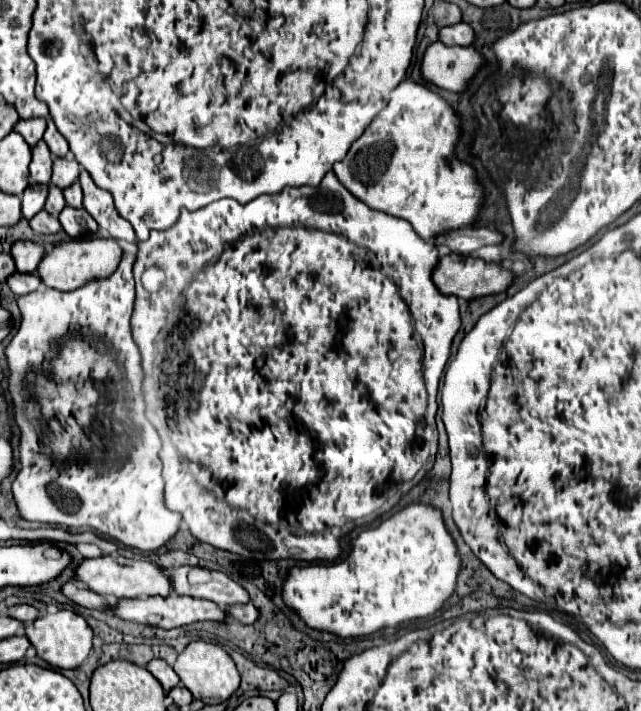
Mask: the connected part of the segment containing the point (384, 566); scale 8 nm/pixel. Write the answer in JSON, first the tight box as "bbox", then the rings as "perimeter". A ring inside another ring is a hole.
{"bbox":[282,502,462,638],"perimeter":[[[410,502],[376,528],[362,530],[352,540],[350,554],[342,562],[290,568],[282,584],[282,600],[312,630],[330,632],[338,638],[360,638],[384,628],[396,628],[402,622],[434,616],[456,592],[460,568],[462,558],[444,524],[442,510],[432,504]]]}

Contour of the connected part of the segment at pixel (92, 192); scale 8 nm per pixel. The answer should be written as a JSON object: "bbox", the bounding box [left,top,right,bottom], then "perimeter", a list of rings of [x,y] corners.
{"bbox":[78,170,136,242],"perimeter":[[[86,170],[80,172],[78,178],[82,190],[84,190],[84,208],[86,212],[98,222],[102,230],[106,230],[116,242],[136,242],[134,230],[126,220],[122,220],[114,208],[110,192],[98,188],[94,180],[90,180],[90,174]]]}

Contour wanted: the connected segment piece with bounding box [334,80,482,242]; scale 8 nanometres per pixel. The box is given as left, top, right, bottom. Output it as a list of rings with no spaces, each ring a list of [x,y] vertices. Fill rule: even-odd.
[[[404,80],[398,84],[398,92],[392,94],[388,106],[372,120],[364,134],[350,146],[346,158],[334,164],[334,174],[358,200],[366,206],[408,220],[414,232],[424,240],[432,242],[436,234],[470,226],[482,206],[482,186],[476,182],[474,170],[468,164],[458,162],[452,156],[452,148],[458,140],[458,118],[452,108],[432,90],[422,84]]]

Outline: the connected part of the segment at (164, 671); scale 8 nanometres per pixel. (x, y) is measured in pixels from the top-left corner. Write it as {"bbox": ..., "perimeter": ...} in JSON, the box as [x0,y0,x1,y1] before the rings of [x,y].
{"bbox":[146,660,180,692],"perimeter":[[[152,660],[152,662],[148,662],[146,670],[150,670],[152,676],[156,676],[160,680],[164,692],[170,692],[174,686],[180,684],[180,678],[176,676],[176,672],[164,660]]]}

